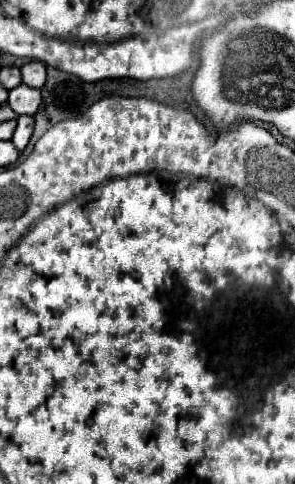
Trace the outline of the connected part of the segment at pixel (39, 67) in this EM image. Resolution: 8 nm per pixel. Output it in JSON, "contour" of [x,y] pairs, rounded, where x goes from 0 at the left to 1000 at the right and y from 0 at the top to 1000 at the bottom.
{"contour":[[[98,128],[71,140],[78,174],[105,182],[139,182],[153,174],[153,132],[146,128]]]}

